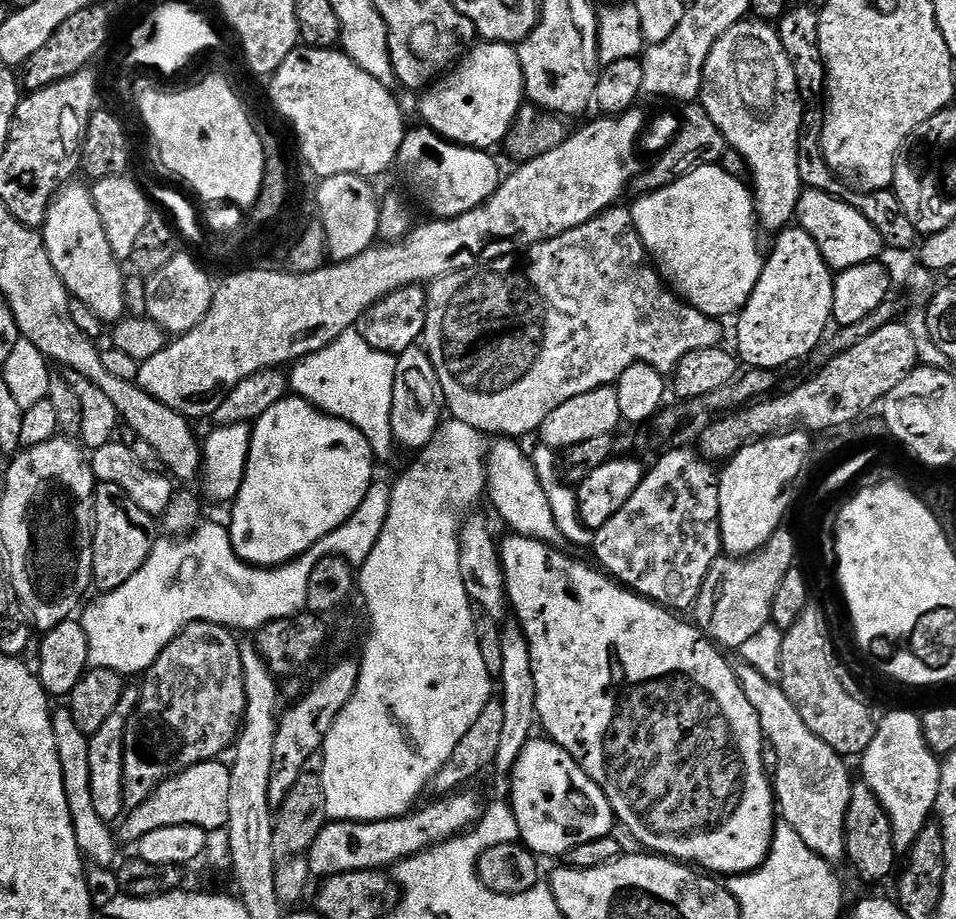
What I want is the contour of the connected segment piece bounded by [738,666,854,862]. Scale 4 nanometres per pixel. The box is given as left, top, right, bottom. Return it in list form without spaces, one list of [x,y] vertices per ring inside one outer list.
[[[752,667],[742,668],[738,672],[740,684],[760,716],[761,730],[771,751],[772,748],[776,751],[774,799],[779,815],[821,858],[831,862],[843,861],[846,856],[848,808],[854,795],[852,776],[844,765],[847,764],[845,757],[808,729],[779,683],[772,683]]]

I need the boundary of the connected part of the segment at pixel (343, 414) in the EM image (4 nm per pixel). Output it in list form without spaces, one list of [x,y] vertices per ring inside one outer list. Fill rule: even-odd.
[[[349,330],[322,350],[311,352],[304,357],[299,365],[300,372],[306,379],[312,380],[316,376],[315,403],[320,411],[330,416],[338,416],[341,420],[349,420],[355,428],[359,428],[368,441],[372,443],[372,451],[377,457],[388,456],[392,452],[394,437],[392,435],[392,395],[394,394],[394,382],[396,381],[397,357],[391,352],[382,352],[376,349],[367,340],[365,333],[358,330]]]

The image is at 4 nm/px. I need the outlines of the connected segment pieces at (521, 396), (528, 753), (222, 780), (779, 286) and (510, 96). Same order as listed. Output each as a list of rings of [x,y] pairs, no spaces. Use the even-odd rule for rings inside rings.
[[[610,207],[590,222],[574,230],[566,230],[566,234],[558,238],[550,238],[546,242],[535,244],[523,254],[503,256],[488,264],[458,270],[440,280],[431,281],[426,292],[427,316],[422,344],[432,360],[437,378],[440,379],[447,411],[455,419],[474,426],[482,434],[497,432],[495,435],[500,438],[521,438],[520,436],[528,436],[531,432],[533,435],[539,433],[547,416],[557,410],[558,406],[578,395],[615,385],[621,374],[632,364],[648,364],[661,374],[668,374],[675,369],[679,360],[691,351],[715,348],[721,343],[724,328],[720,324],[723,323],[719,319],[702,314],[666,287],[659,271],[653,267],[646,255],[645,246],[636,232],[636,223],[632,221],[631,211],[627,207],[620,207]]]
[[[532,738],[521,750],[510,775],[508,798],[518,824],[521,843],[539,857],[562,858],[576,847],[609,837],[616,826],[615,812],[605,792],[590,779],[579,759],[555,741],[543,739]]]
[[[217,758],[207,760],[201,764],[190,766],[185,772],[177,772],[169,775],[169,780],[164,780],[155,785],[152,793],[140,806],[131,809],[123,817],[122,823],[119,825],[118,836],[121,841],[132,840],[131,842],[139,842],[146,834],[150,834],[150,830],[165,828],[166,826],[198,826],[205,830],[213,830],[212,828],[223,829],[228,823],[228,811],[230,810],[230,767],[223,759]]]
[[[799,226],[781,231],[778,239],[792,248],[776,248],[772,257],[767,257],[760,281],[748,299],[748,305],[740,309],[740,321],[736,324],[739,359],[745,365],[769,370],[781,370],[795,360],[807,361],[820,341],[825,339],[828,323],[832,324],[834,320],[834,276],[820,247],[812,241],[811,234]],[[788,260],[792,260],[796,272],[788,268]]]
[[[480,42],[475,46],[468,48],[464,52],[462,59],[447,73],[449,74],[445,80],[440,80],[424,97],[420,100],[420,116],[425,125],[431,128],[433,132],[437,132],[440,136],[446,140],[451,140],[454,144],[462,144],[465,148],[479,148],[481,150],[492,150],[492,147],[503,145],[504,139],[510,131],[512,124],[515,122],[516,115],[519,114],[519,110],[526,103],[525,89],[524,89],[524,78],[522,66],[526,64],[520,64],[520,62],[530,62],[530,60],[520,60],[520,56],[517,49],[510,44],[501,44],[499,42]]]

